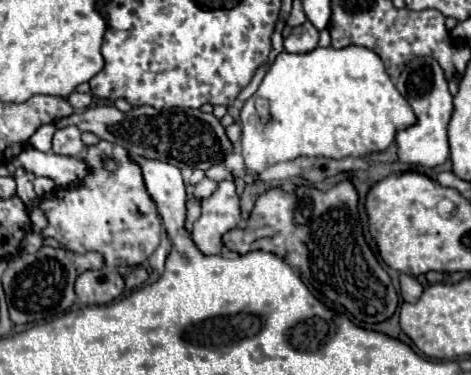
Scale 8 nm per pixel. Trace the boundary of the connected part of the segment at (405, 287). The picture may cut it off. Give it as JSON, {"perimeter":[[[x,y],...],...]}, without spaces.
{"perimeter":[[[401,274],[399,282],[401,282],[401,296],[403,296],[403,300],[405,302],[417,302],[421,292],[423,292],[423,286],[409,274]]]}

